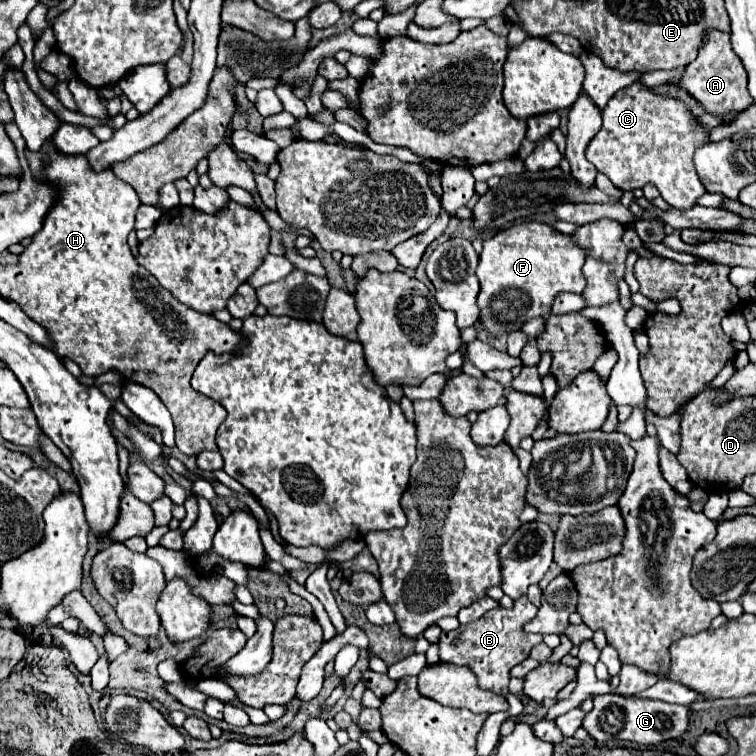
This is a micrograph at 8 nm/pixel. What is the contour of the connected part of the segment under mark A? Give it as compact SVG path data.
M709 31L703 39L697 59L687 65L685 75L677 81L683 85L695 99L699 99L705 109L713 115L723 115L727 111L743 111L753 101L747 91L747 71L743 71L743 63L735 51L731 51L731 37L723 31Z

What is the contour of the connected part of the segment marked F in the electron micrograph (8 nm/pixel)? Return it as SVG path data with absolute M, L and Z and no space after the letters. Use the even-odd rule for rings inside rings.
M531 221L501 229L485 241L479 255L477 277L481 293L477 305L481 311L481 325L491 335L519 331L529 319L547 315L557 293L569 291L581 295L585 289L585 279L581 275L583 263L585 251L577 247L569 235L545 223Z

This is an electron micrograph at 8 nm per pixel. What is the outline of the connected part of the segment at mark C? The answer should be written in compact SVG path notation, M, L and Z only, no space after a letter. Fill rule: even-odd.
M645 83L619 89L601 111L603 125L587 145L587 159L605 173L615 187L655 185L661 197L675 209L691 209L705 195L705 187L695 171L693 155L709 143L711 129L693 117L687 105L671 95L657 93Z

